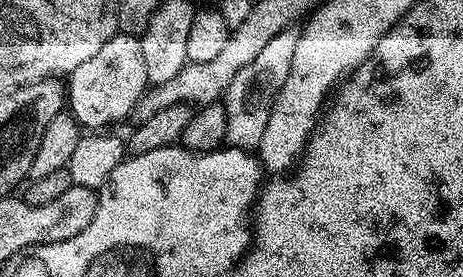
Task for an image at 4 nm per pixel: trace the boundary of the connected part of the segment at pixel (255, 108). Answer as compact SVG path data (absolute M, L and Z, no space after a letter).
M292 27L281 31L258 53L253 63L241 67L237 75L233 75L233 83L223 93L221 104L225 107L228 119L226 144L232 149L258 150L261 135L265 135L265 127L269 124L269 111L275 102L279 89L289 77L289 67L293 67L293 55L297 51L297 39L300 30Z

